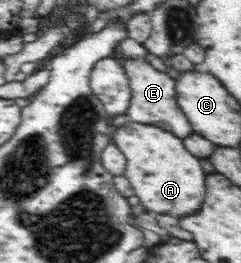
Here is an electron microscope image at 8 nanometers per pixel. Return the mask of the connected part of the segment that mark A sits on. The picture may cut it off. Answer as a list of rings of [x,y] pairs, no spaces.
[[[127,120],[117,127],[111,141],[125,155],[124,175],[144,210],[151,213],[175,215],[177,218],[194,213],[201,205],[206,191],[206,173],[199,158],[191,154],[182,138],[158,126]]]

